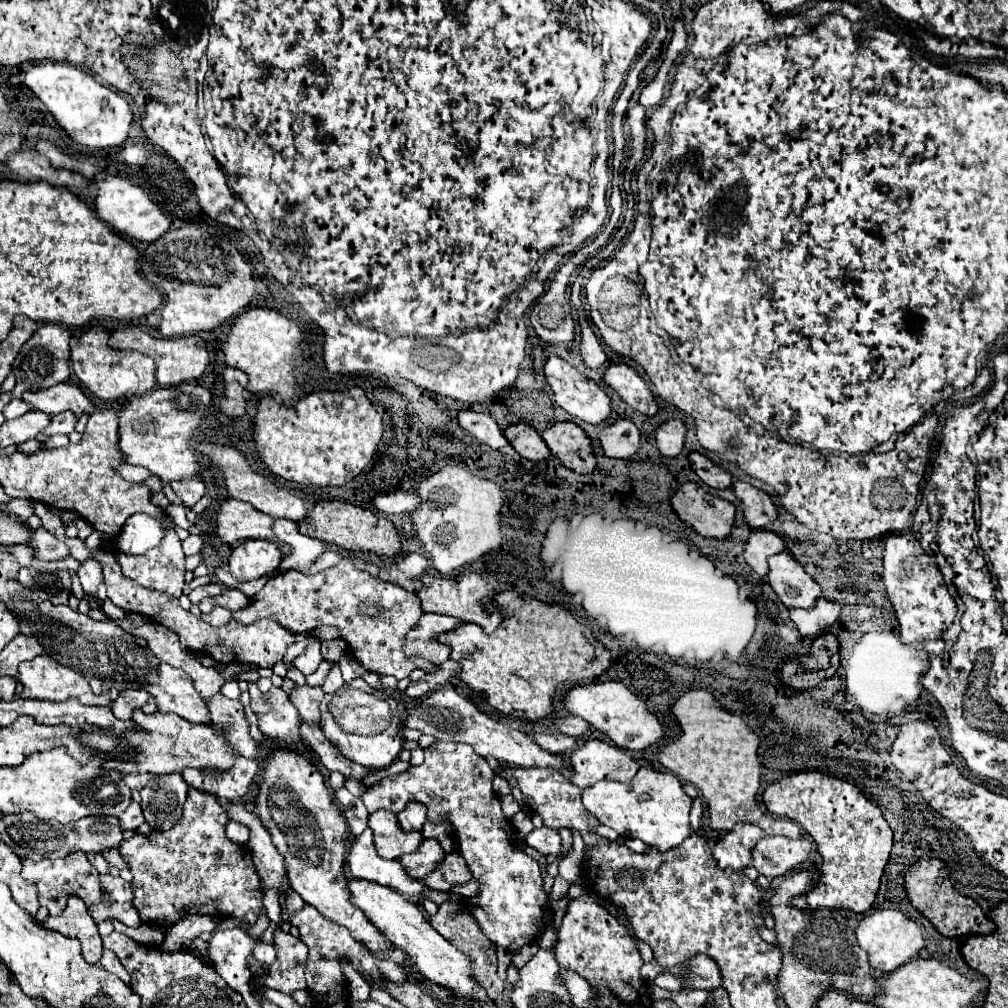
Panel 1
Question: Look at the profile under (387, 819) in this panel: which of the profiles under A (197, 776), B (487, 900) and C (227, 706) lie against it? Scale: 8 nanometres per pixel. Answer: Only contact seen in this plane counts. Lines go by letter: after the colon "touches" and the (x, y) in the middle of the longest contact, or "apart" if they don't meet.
A: apart
B: touches (385, 809)
C: apart

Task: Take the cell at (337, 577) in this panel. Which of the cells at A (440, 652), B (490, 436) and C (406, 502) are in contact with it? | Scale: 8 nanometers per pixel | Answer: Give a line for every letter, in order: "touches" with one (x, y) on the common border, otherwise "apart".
A: touches (416, 655)
B: apart
C: apart

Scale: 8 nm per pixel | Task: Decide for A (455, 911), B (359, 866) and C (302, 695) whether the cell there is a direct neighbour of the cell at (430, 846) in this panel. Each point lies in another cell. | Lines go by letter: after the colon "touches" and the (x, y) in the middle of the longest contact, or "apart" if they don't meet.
A: apart
B: touches (408, 871)
C: apart

